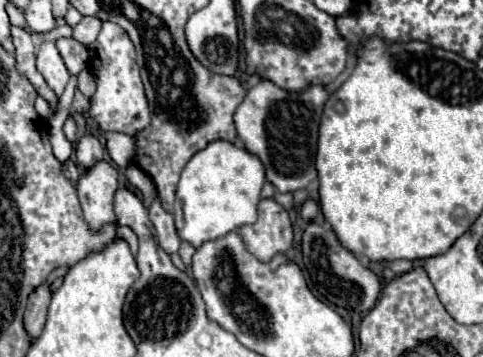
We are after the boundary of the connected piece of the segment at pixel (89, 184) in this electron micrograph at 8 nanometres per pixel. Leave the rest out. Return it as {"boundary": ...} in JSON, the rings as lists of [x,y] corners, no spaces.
{"boundary":[[[99,161],[93,169],[79,177],[77,193],[83,209],[83,217],[91,231],[99,231],[103,225],[113,223],[113,199],[119,187],[117,169],[107,161]]]}

